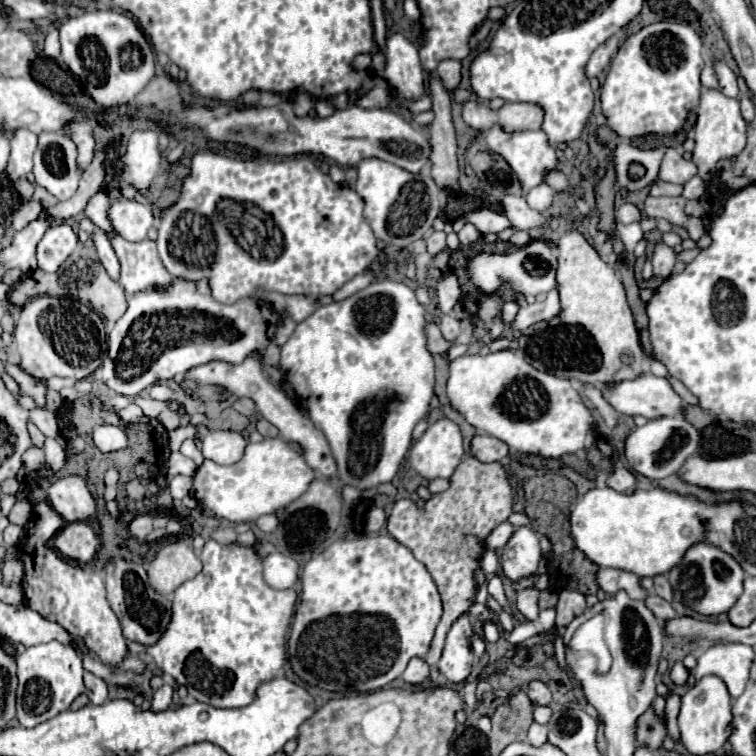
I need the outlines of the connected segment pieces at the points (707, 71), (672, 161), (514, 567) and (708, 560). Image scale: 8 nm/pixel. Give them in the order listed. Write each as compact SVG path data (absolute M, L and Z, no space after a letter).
M704 65L702 73L700 73L700 83L702 87L710 87L710 89L718 89L718 79L714 75L714 67L712 65Z
M666 149L658 179L668 181L668 183L676 183L676 185L684 185L696 173L698 173L698 167L694 165L694 161L686 161L682 157L682 153L678 153L676 149Z
M518 527L502 551L502 569L510 581L520 581L536 573L542 551L538 535L530 527Z
M698 543L688 549L684 555L682 563L676 565L668 573L670 585L674 589L674 599L684 603L688 609L694 609L700 615L706 617L716 617L720 613L726 613L742 595L742 581L744 581L744 571L742 567L730 557L728 553L720 551L714 545Z

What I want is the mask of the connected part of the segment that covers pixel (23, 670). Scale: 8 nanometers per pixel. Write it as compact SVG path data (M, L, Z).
M50 641L50 643L28 647L22 655L16 657L16 661L18 661L18 697L16 697L18 715L16 717L22 727L34 727L38 723L52 719L54 715L66 711L70 703L80 693L84 693L82 657L76 653L74 647Z

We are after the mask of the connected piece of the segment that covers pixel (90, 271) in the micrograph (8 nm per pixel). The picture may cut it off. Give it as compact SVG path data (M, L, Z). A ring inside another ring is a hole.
M82 247L80 251L72 253L66 261L66 265L58 271L58 273L44 273L44 271L34 271L30 277L22 277L18 283L12 285L12 293L10 295L10 301L14 301L18 307L28 299L28 297L34 297L34 295L56 295L56 297L62 297L62 295L72 295L76 299L80 299L82 303L88 303L100 317L104 317L106 321L116 321L124 315L126 311L126 297L124 297L124 289L120 287L118 281L114 281L106 269L102 269L102 263L98 261L96 257L96 251L90 247Z

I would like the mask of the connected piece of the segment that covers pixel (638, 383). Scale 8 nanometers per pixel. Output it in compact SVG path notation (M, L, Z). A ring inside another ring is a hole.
M640 373L636 379L626 379L614 385L600 385L604 399L622 415L642 415L646 419L666 417L666 415L678 415L682 411L682 399L676 395L668 379L656 377L652 373Z

